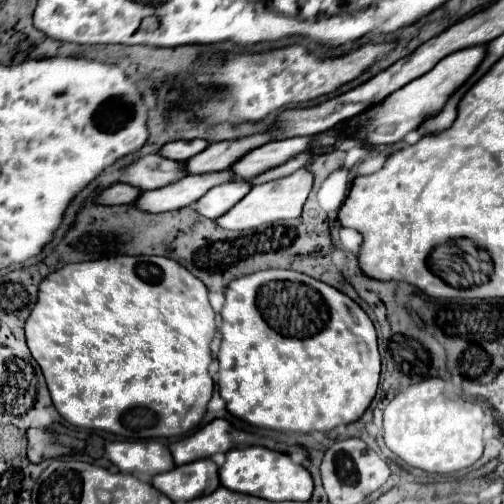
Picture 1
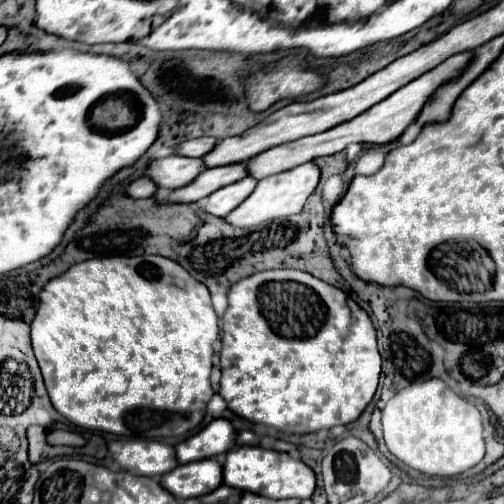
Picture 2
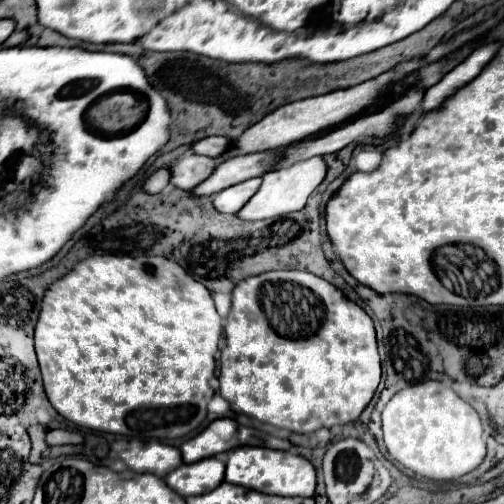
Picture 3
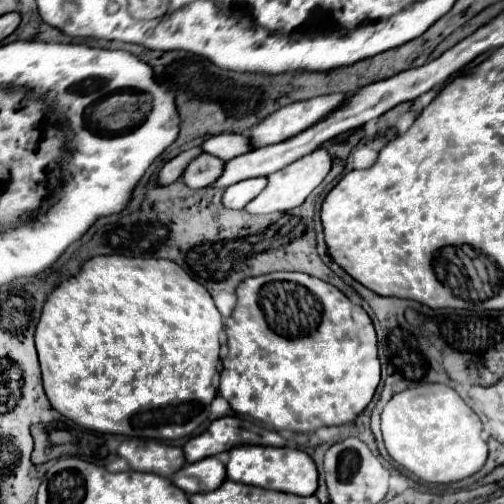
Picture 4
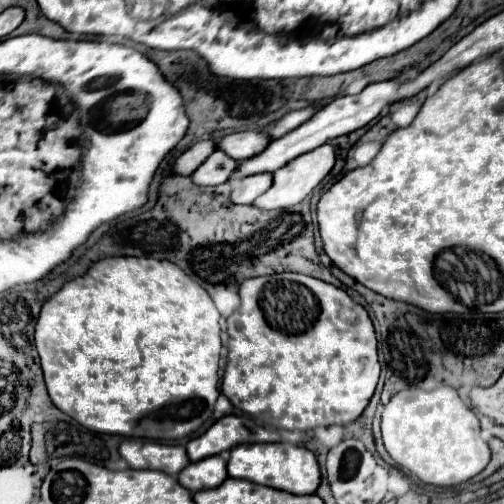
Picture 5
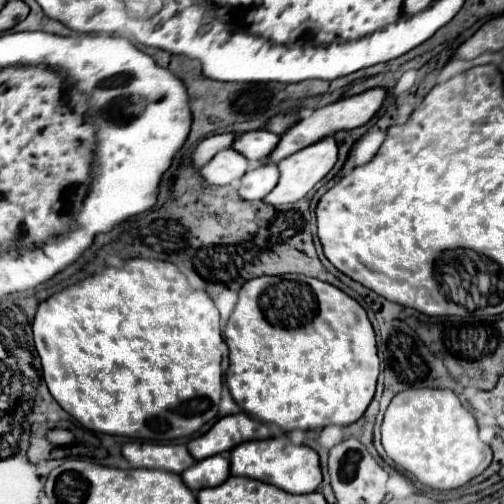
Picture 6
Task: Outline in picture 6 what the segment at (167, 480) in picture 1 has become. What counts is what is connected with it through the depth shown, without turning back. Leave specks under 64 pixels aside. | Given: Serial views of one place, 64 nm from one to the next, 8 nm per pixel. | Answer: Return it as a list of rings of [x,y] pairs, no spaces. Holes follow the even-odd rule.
[[[210,456],[208,460],[194,462],[192,468],[184,470],[180,476],[192,492],[198,492],[202,488],[222,484],[230,476],[228,464],[230,462],[224,456]]]

